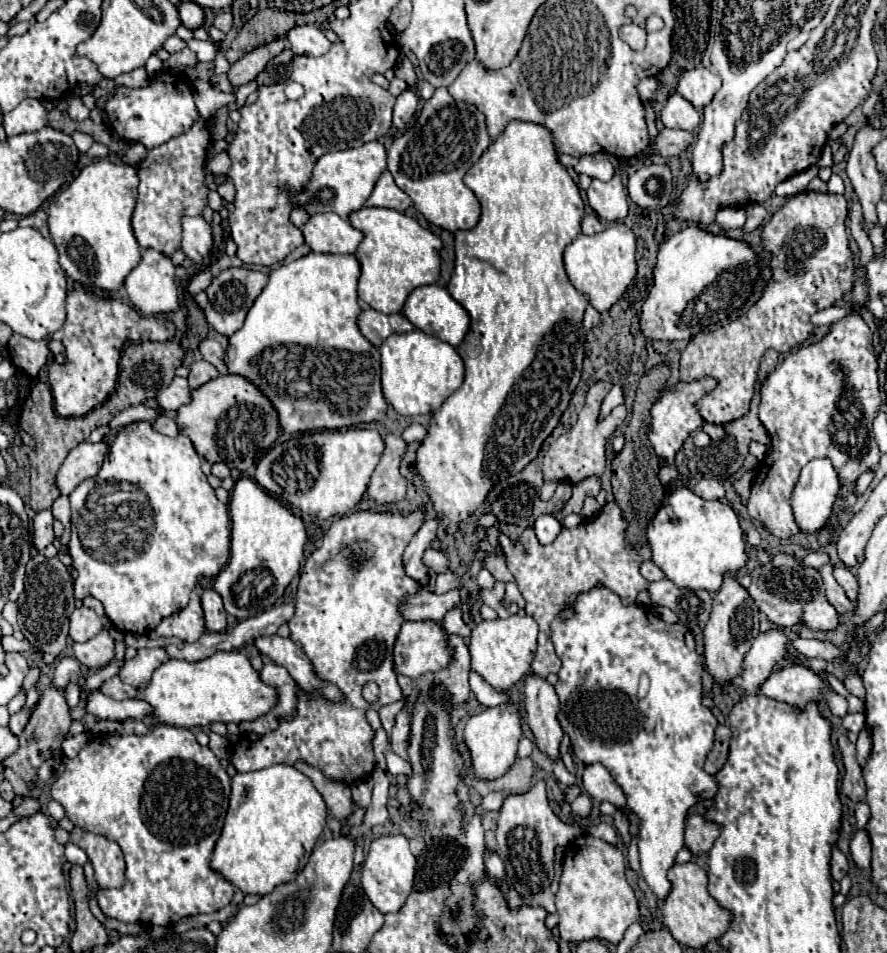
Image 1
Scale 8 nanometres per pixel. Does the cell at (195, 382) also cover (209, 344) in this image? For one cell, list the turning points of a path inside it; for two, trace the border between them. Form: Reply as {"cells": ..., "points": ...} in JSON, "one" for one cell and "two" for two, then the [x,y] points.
{"cells":"two","points":[[199,357],[201,359],[206,360],[206,362],[213,364],[218,369],[218,372],[221,375]]}

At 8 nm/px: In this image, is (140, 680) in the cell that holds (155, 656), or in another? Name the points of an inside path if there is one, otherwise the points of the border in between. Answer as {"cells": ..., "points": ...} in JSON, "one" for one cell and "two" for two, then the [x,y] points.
{"cells":"one","points":[[143,667]]}

